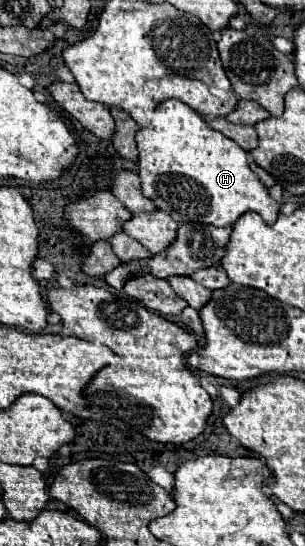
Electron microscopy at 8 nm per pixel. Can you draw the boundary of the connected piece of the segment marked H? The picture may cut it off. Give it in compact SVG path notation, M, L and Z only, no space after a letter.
M161 102L147 126L135 134L139 150L141 194L177 222L201 222L233 226L247 210L257 212L265 222L275 222L279 204L251 172L247 152L233 140L213 130L195 110L183 102Z

